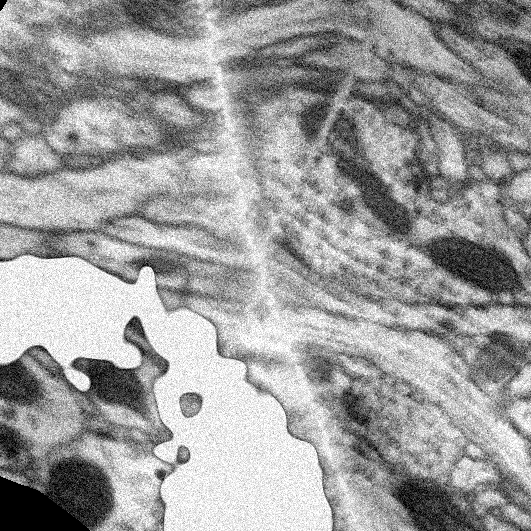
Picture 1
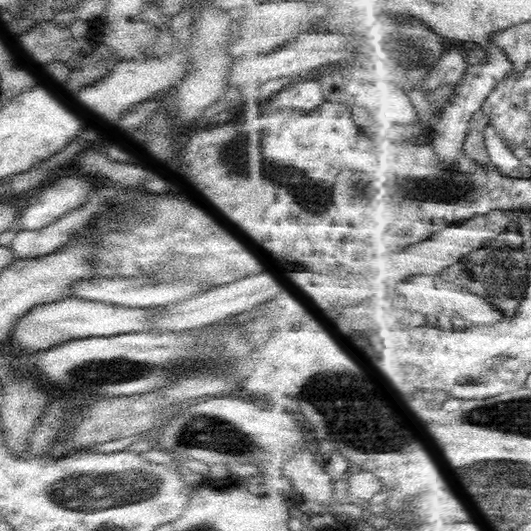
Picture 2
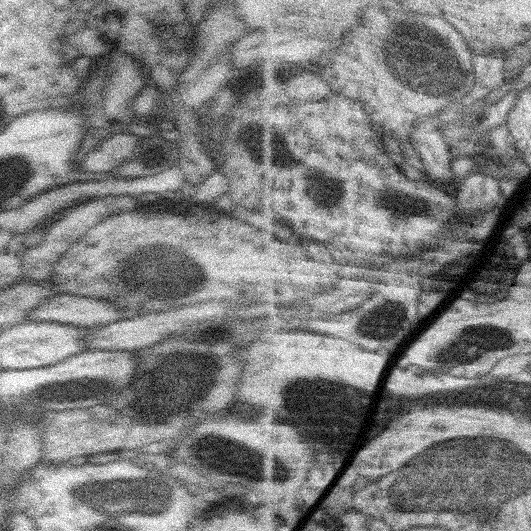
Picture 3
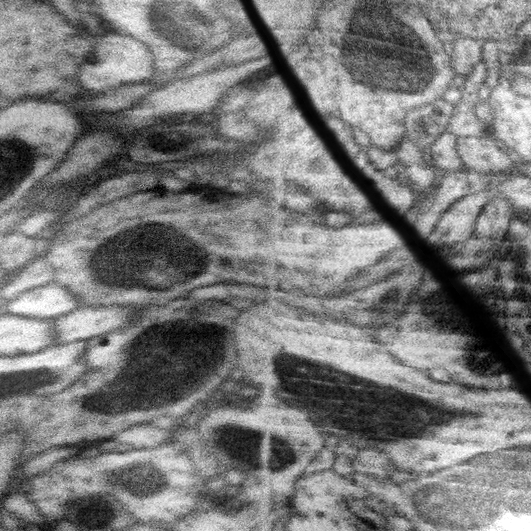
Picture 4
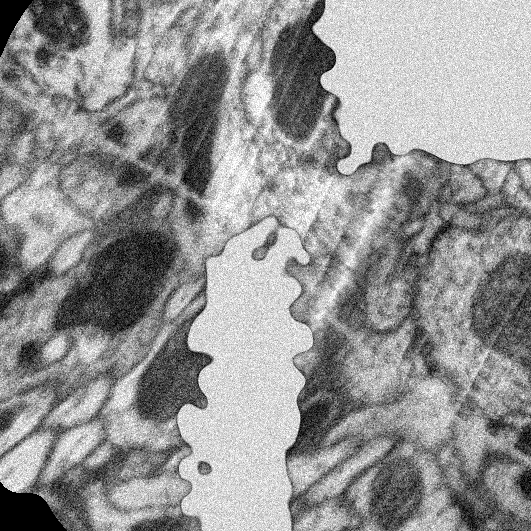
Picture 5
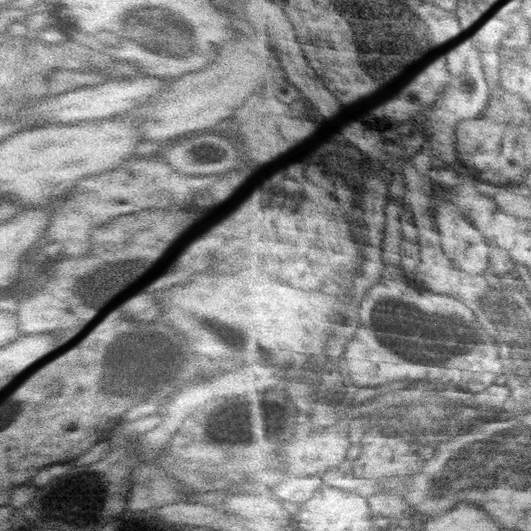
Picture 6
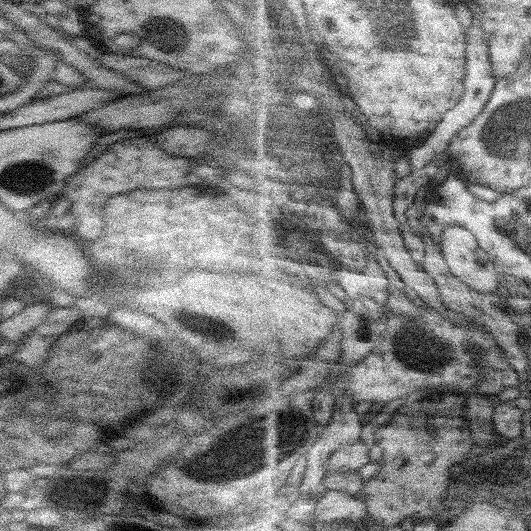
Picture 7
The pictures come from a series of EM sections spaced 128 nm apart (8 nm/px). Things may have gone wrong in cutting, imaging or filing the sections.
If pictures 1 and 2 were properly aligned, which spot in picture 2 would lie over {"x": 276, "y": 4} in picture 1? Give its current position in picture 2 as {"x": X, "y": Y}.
{"x": 139, "y": 59}

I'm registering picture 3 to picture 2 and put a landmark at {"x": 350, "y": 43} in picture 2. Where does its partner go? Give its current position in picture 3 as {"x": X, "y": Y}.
{"x": 373, "y": 37}

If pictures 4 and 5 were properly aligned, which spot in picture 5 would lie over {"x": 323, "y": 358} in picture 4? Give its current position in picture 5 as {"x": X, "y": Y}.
{"x": 220, "y": 154}

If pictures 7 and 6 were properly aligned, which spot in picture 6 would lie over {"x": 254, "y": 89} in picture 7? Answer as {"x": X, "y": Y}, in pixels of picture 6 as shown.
{"x": 262, "y": 99}

